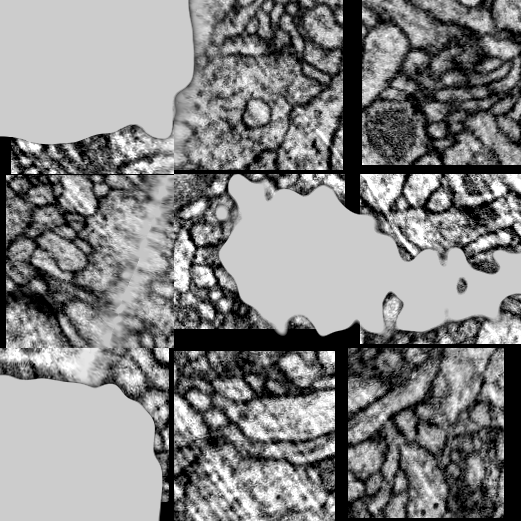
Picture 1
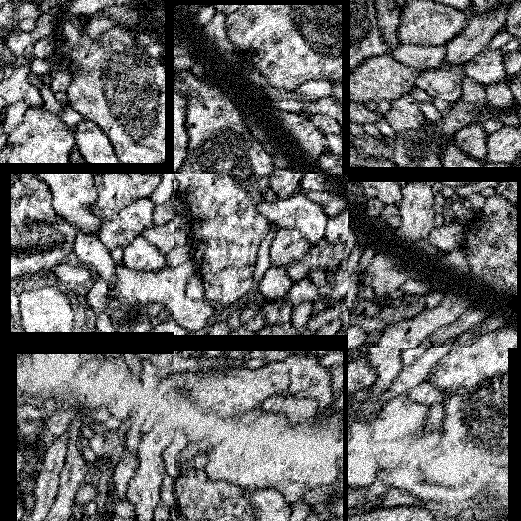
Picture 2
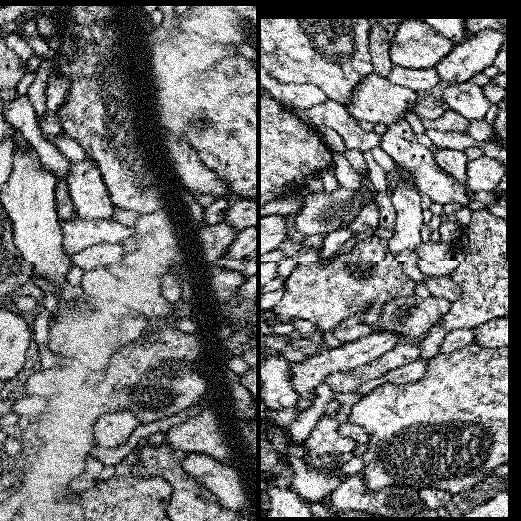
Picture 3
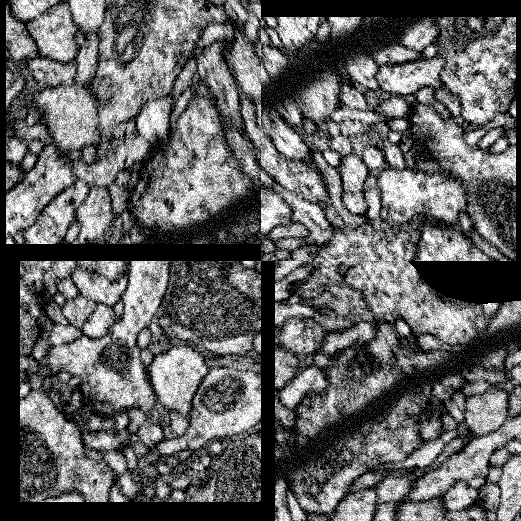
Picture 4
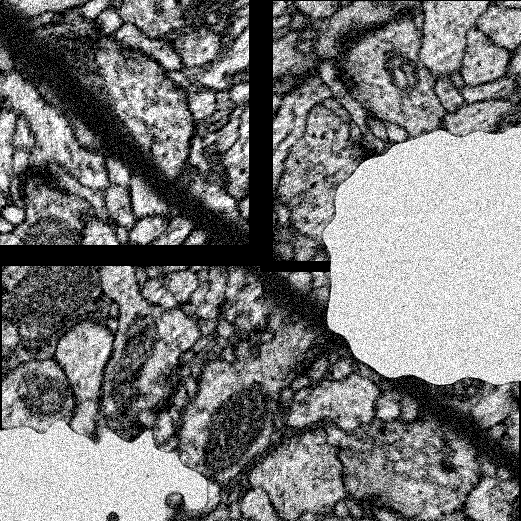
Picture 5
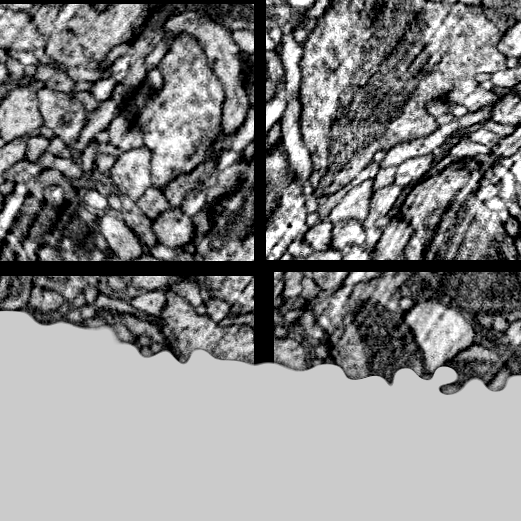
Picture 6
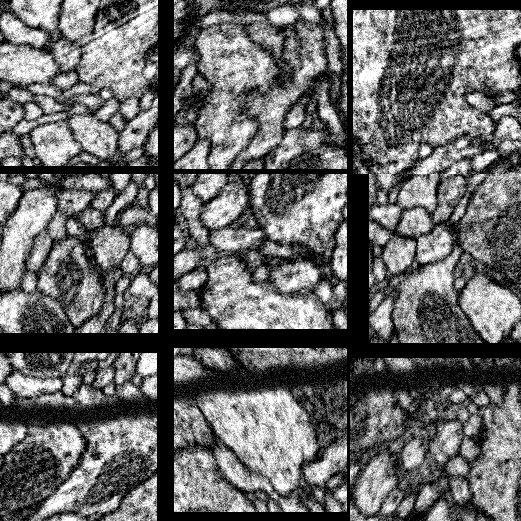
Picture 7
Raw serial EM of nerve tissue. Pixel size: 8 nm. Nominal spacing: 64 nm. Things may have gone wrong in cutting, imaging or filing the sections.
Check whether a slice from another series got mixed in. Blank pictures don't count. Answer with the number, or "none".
none

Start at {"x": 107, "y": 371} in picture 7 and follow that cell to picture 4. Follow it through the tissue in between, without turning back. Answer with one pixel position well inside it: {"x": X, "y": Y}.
{"x": 341, "y": 145}

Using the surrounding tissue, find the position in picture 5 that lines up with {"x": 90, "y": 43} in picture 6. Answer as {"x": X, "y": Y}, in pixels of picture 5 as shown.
{"x": 410, "y": 121}

